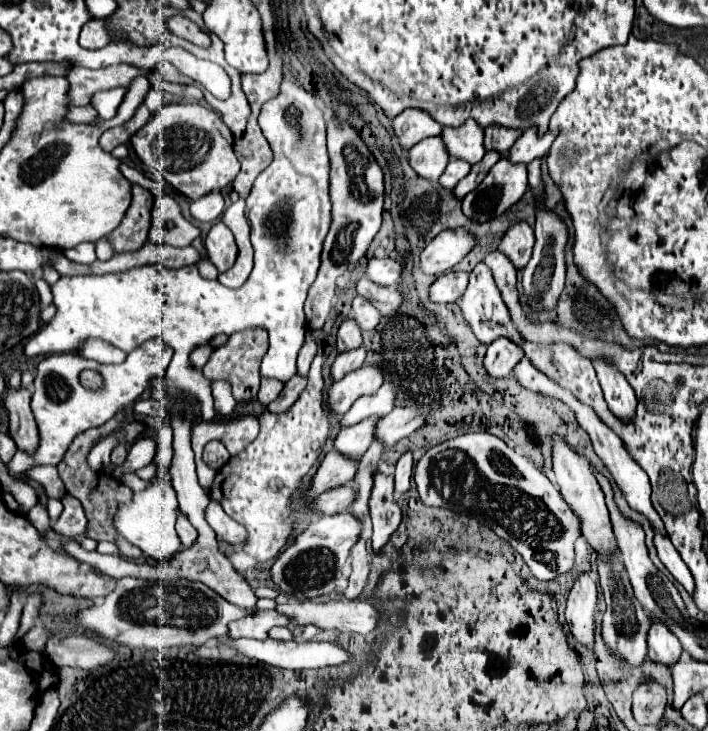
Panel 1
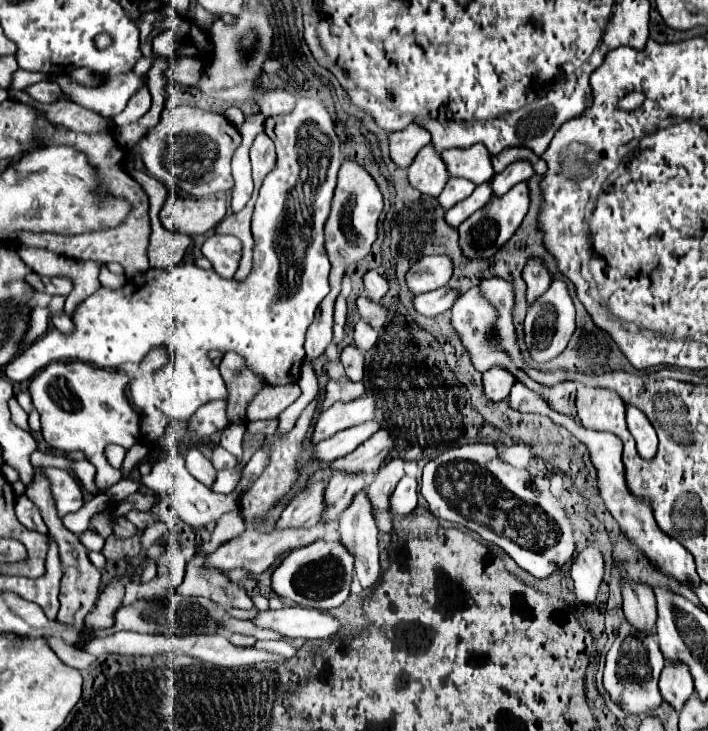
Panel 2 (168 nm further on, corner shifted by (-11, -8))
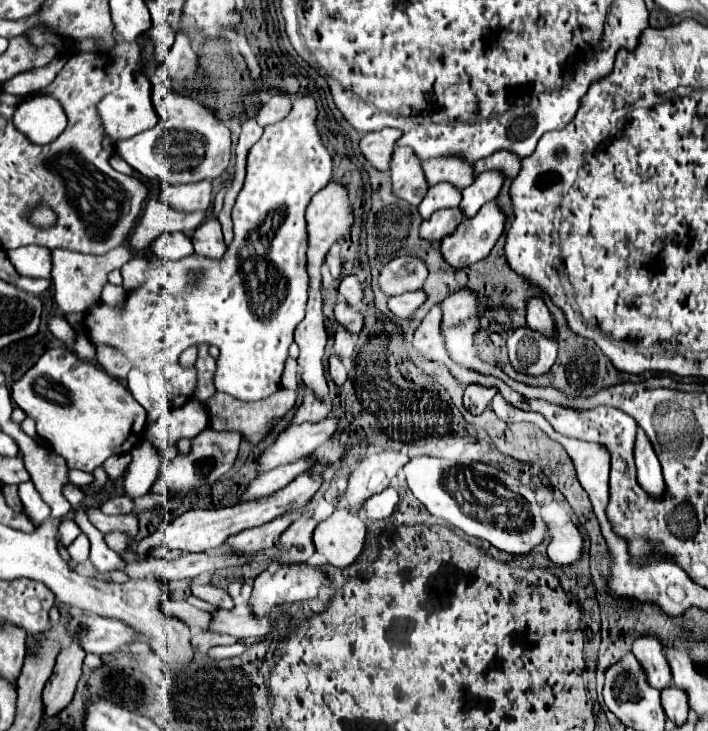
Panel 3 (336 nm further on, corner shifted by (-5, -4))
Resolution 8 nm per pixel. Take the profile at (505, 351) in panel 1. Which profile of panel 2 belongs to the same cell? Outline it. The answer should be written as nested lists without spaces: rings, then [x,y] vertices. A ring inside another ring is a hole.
[[[492,366],[490,370],[484,372],[482,382],[484,382],[484,394],[492,402],[500,402],[500,400],[508,398],[510,388],[514,386],[516,378],[504,366]]]

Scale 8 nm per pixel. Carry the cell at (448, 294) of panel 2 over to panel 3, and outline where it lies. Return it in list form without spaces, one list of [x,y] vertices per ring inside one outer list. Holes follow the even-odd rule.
[[[422,290],[416,292],[406,292],[400,296],[392,296],[388,298],[388,310],[396,316],[396,318],[410,318],[410,314],[426,300],[426,294]]]

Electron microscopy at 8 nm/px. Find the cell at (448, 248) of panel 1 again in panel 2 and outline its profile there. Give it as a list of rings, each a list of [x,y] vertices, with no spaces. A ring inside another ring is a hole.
[[[444,254],[424,256],[406,274],[406,284],[414,294],[430,292],[446,286],[448,280],[452,278],[452,272],[454,272],[454,264],[452,260],[448,260],[448,256]]]

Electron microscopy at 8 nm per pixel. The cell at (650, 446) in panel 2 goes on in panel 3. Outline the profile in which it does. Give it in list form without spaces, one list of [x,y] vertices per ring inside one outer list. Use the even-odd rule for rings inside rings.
[[[638,428],[634,458],[636,458],[636,468],[638,468],[638,484],[642,486],[642,490],[648,492],[656,500],[664,498],[666,482],[660,470],[660,462],[642,428]]]

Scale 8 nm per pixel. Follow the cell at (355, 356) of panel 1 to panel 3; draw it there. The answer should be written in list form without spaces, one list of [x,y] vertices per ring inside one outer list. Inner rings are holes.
[[[310,390],[304,392],[304,400],[302,404],[296,408],[290,424],[302,424],[302,422],[320,422],[322,418],[328,416],[330,412],[330,402],[322,402],[318,400]]]

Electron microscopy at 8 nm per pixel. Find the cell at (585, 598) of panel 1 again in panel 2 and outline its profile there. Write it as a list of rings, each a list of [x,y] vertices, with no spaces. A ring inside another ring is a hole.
[[[598,548],[582,550],[570,566],[570,576],[576,586],[578,604],[590,608],[596,602],[598,590],[604,582],[604,562],[600,550]]]

